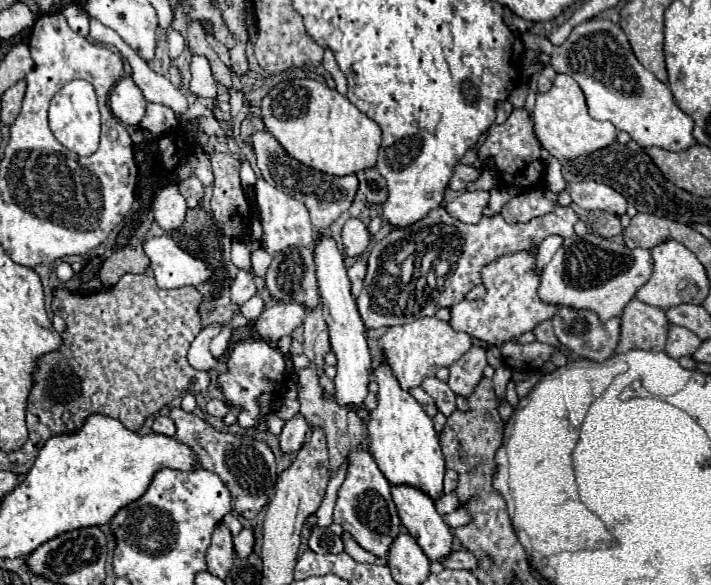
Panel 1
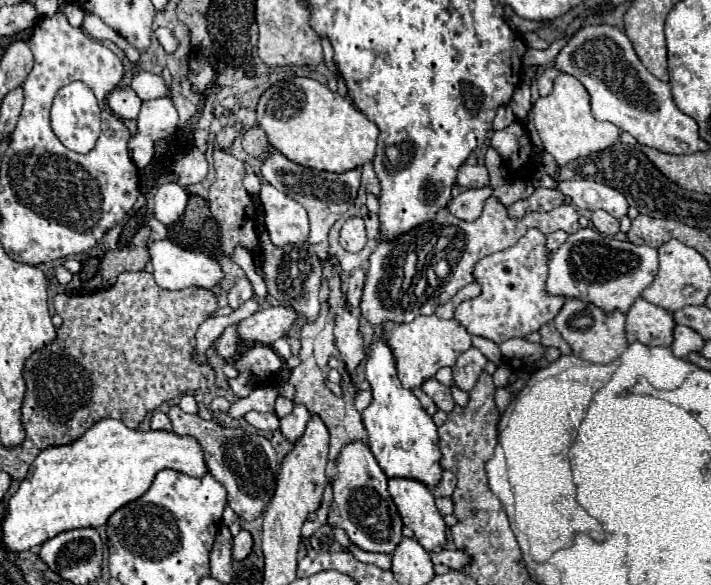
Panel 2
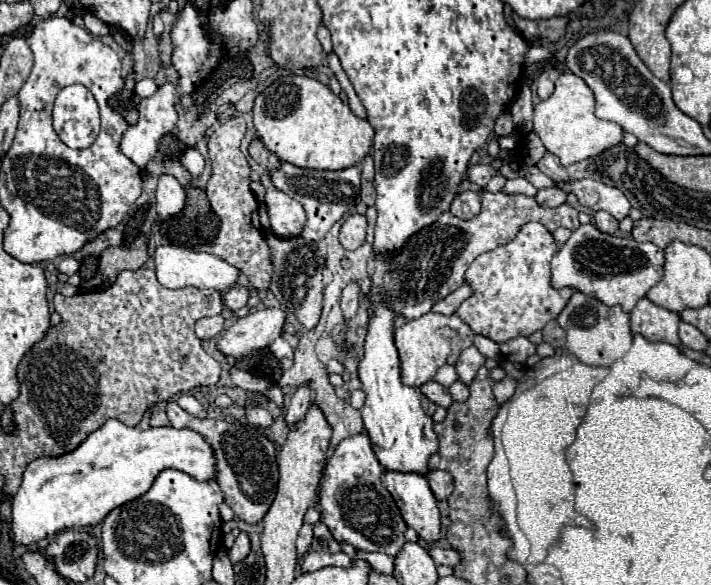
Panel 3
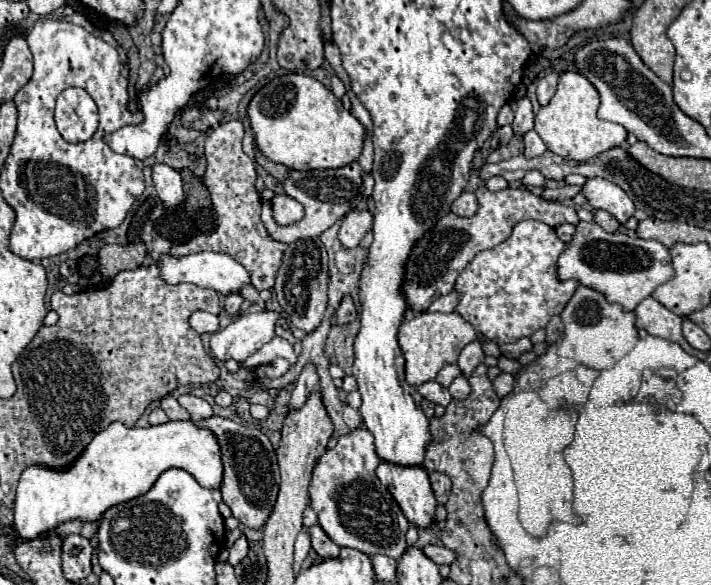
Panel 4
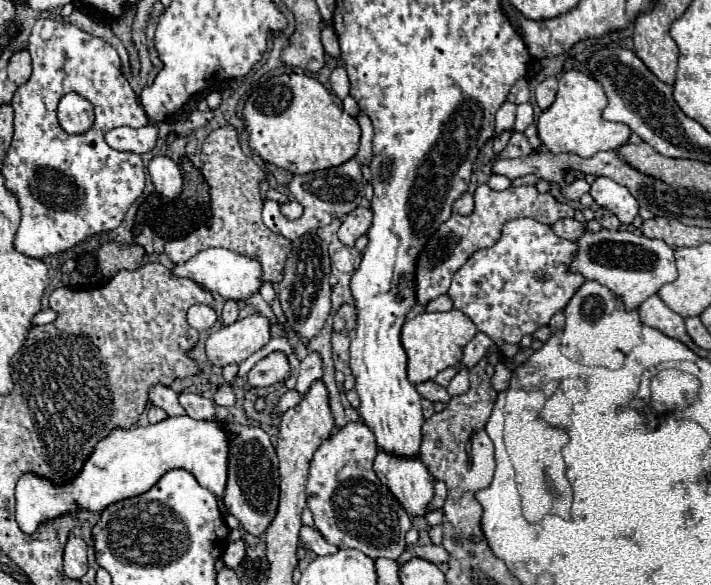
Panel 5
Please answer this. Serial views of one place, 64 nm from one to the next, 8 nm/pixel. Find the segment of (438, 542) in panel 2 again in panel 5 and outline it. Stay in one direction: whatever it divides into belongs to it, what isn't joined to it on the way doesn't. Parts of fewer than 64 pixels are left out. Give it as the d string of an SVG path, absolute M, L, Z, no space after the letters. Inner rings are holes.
M380 450L374 460L374 472L410 516L428 514L428 500L432 500L434 488L432 476L420 458L398 458Z

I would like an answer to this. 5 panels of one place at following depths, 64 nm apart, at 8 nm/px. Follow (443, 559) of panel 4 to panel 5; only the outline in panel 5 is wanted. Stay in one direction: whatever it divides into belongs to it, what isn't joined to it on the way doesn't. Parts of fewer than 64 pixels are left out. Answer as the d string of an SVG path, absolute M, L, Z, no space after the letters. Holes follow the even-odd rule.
M428 544L428 546L412 546L412 548L408 548L400 558L398 558L398 562L406 562L408 558L412 558L412 556L420 556L420 558L424 558L424 560L428 560L428 562L434 562L434 564L442 564L442 562L448 562L448 552L444 552L444 548L442 546L434 546L434 544Z

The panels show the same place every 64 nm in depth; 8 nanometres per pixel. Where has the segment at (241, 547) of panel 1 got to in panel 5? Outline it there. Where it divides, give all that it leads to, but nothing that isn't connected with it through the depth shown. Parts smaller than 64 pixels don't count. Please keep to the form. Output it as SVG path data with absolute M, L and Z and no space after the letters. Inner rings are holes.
M240 538L240 540L232 542L232 544L228 544L228 548L226 548L226 552L224 552L224 564L226 564L228 568L236 568L236 566L242 562L244 554L246 554L246 544L244 544L244 540Z

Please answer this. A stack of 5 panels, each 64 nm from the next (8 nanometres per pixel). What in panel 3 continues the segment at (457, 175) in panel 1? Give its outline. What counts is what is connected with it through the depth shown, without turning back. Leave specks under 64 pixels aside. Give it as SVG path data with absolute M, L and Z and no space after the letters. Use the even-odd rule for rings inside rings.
M486 164L470 166L470 168L466 170L466 180L478 184L480 188L484 188L484 186L490 182L492 176L494 176L494 170L492 170L492 166L486 166Z

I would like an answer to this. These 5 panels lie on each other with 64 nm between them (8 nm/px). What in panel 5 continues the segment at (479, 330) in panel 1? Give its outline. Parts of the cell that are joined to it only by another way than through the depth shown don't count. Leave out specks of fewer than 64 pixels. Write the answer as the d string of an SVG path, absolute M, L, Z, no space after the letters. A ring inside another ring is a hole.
M532 218L510 220L492 248L478 250L456 272L448 294L454 308L464 312L496 346L518 344L522 336L534 334L554 314L562 312L582 286L584 278L568 272L568 262L576 250L576 242L556 236L542 222Z

